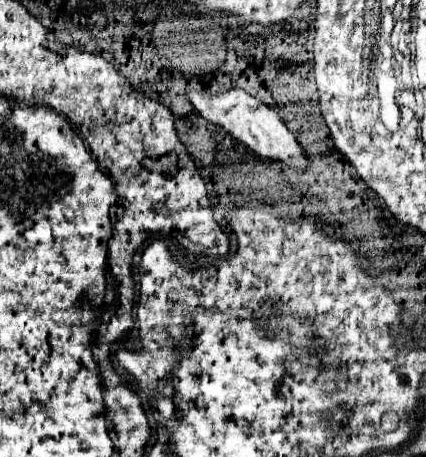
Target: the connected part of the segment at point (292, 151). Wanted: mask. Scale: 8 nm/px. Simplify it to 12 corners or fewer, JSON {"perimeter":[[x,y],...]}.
{"perimeter":[[187,90],[205,120],[299,172],[305,150],[273,108],[245,90]]}

